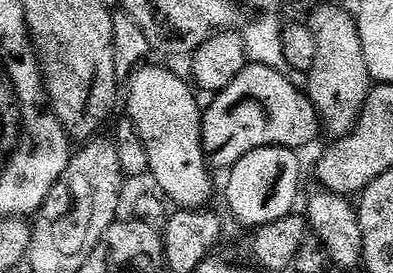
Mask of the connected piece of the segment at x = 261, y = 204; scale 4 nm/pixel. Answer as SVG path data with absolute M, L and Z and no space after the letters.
M254 148L240 162L229 169L230 181L226 184L226 200L230 203L230 212L242 224L257 226L276 222L280 218L291 215L295 211L294 203L298 200L298 175L302 168L298 165L299 153L292 148Z

